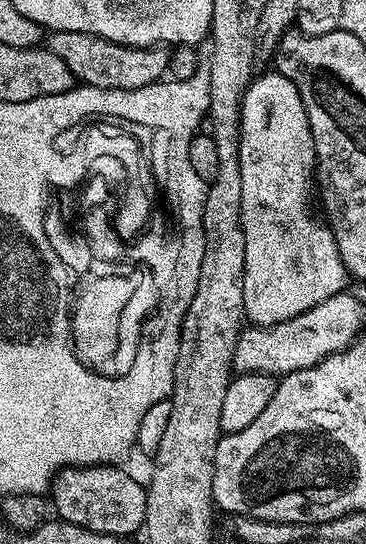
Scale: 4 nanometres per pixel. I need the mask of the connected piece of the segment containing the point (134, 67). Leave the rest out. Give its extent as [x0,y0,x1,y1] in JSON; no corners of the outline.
[44,31,170,91]

